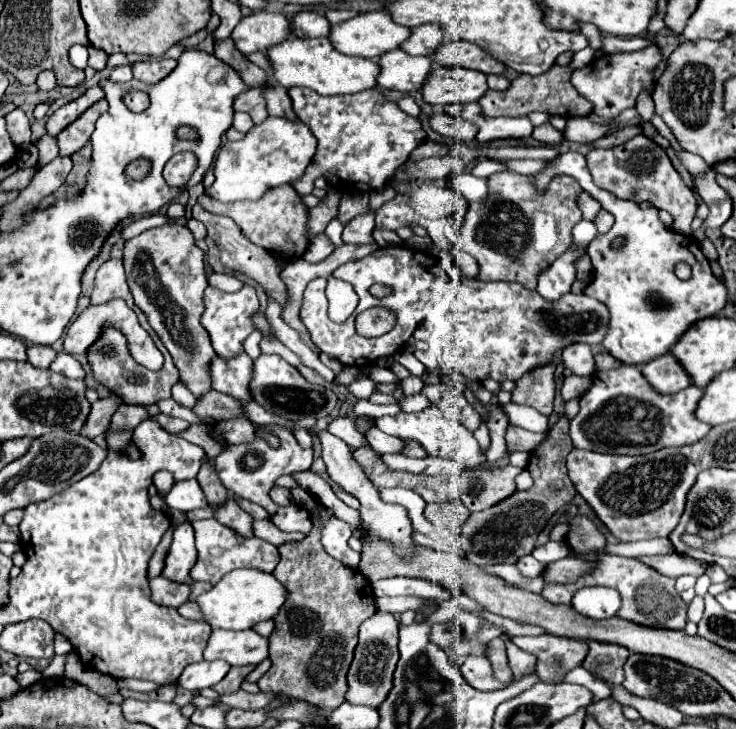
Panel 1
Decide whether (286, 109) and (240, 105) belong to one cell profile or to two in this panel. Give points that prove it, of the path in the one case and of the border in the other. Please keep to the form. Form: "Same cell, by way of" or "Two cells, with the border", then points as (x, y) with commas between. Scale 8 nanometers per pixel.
Two cells, with the border (263, 90), (264, 97), (267, 101), (267, 110), (269, 116)

